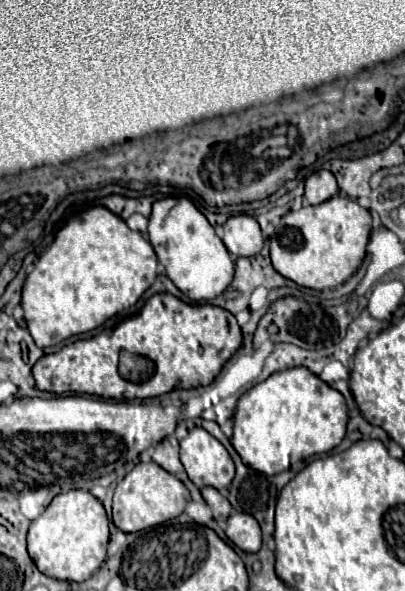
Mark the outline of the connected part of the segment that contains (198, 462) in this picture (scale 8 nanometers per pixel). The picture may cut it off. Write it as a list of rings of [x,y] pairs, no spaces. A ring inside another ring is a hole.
[[[196,427],[180,441],[180,459],[196,487],[224,491],[234,477],[234,463],[226,447],[208,431]]]

